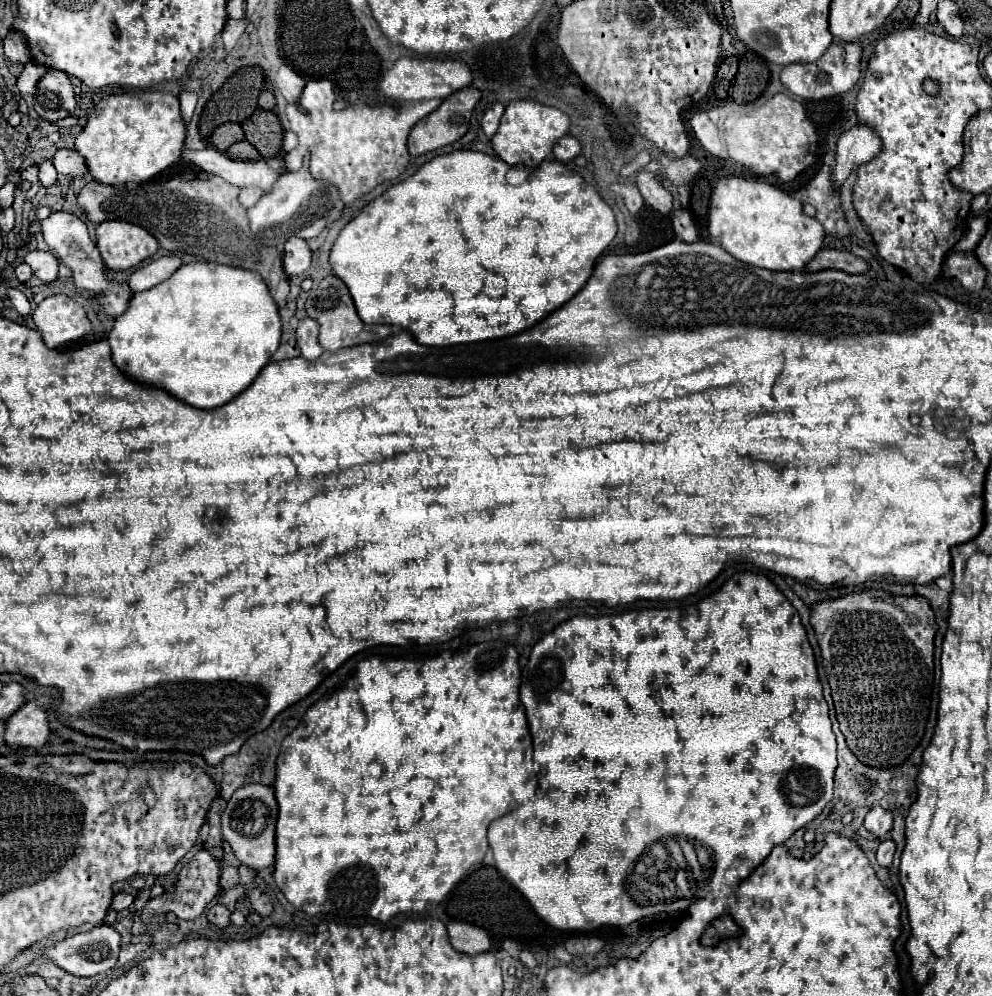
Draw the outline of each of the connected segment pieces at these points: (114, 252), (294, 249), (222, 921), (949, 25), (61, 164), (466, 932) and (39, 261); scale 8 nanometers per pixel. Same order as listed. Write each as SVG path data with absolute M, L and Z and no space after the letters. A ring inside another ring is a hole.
M104 221L96 227L96 245L108 269L130 269L158 251L158 241L140 225L126 221Z
M290 237L284 245L284 271L286 275L302 275L310 267L312 251L300 237Z
M214 905L210 911L208 911L208 921L212 925L218 925L218 927L226 927L230 925L230 911L224 907L224 905Z
M940 1L938 3L938 9L936 9L936 15L938 15L938 21L944 25L944 29L950 35L954 35L954 37L960 37L962 35L964 27L962 27L958 5L954 1Z
M60 149L54 153L52 163L58 173L68 177L86 177L86 165L82 163L82 157L76 151Z
M466 921L448 923L448 935L450 935L452 947L462 953L468 953L468 955L488 951L490 943L492 943L490 935L482 927L476 927Z
M30 251L26 253L24 261L30 265L34 277L42 283L52 283L58 277L58 259L50 251Z

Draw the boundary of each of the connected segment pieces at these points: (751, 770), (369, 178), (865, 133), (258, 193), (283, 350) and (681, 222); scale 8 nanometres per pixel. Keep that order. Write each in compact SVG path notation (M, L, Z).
M730 569L730 573L724 571L700 593L680 601L666 601L660 609L626 611L604 617L572 617L542 635L532 647L528 667L524 667L522 673L520 703L526 709L532 735L532 763L538 787L532 801L490 823L488 841L498 871L528 899L538 917L554 929L592 931L604 925L624 927L648 915L684 911L710 891L732 889L738 879L744 879L754 865L766 859L774 845L784 843L800 827L814 821L832 799L836 737L828 717L828 704L822 695L814 653L800 615L764 575Z
M274 92L274 96L276 113L284 129L284 135L291 131L290 129L292 133L298 135L298 147L294 151L286 153L283 141L282 150L286 156L286 165L285 156L272 158L278 159L278 163L282 165L282 169L278 172L283 174L285 171L298 171L303 166L304 153L308 151L310 153L308 171L312 173L312 177L334 185L344 203L352 203L362 193L370 193L378 183L384 183L402 175L410 161L410 153L406 149L410 129L422 117L430 115L434 109L440 107L440 99L424 99L424 101L402 103L398 107L354 105L344 111L330 109L328 113L314 115L314 113L302 111L298 107L299 100L297 103L289 104L280 94L277 96Z
M854 125L848 133L838 139L836 165L832 167L834 185L842 185L852 169L858 169L862 163L870 161L882 147L882 141L874 131L864 125Z
M244 187L242 191L240 191L240 195L238 195L238 201L240 201L240 205L242 207L252 207L258 199L262 197L262 189L258 189L258 187Z
M284 331L282 339L280 339L280 347L272 355L272 361L284 361L284 359L292 359L292 357L298 357L298 355L300 355L300 351L296 347L294 331Z
M678 211L672 219L672 227L674 227L674 233L678 239L686 241L686 243L694 243L698 241L698 233L696 233L696 227L694 227L694 221L690 217L688 211Z

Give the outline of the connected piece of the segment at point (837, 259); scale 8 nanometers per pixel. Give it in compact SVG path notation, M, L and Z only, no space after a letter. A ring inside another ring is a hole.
M820 249L812 261L806 265L810 273L822 271L822 269L840 269L844 273L866 273L868 263L860 257L848 253L848 251L836 251L836 249Z

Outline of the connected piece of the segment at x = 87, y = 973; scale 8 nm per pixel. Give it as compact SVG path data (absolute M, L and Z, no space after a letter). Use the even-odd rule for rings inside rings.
M106 923L94 927L88 933L78 933L74 937L68 937L68 939L44 949L44 955L48 955L58 967L62 967L64 971L78 975L78 977L94 977L98 973L104 973L104 971L116 967L118 953L120 953L120 933L112 925L106 925Z

